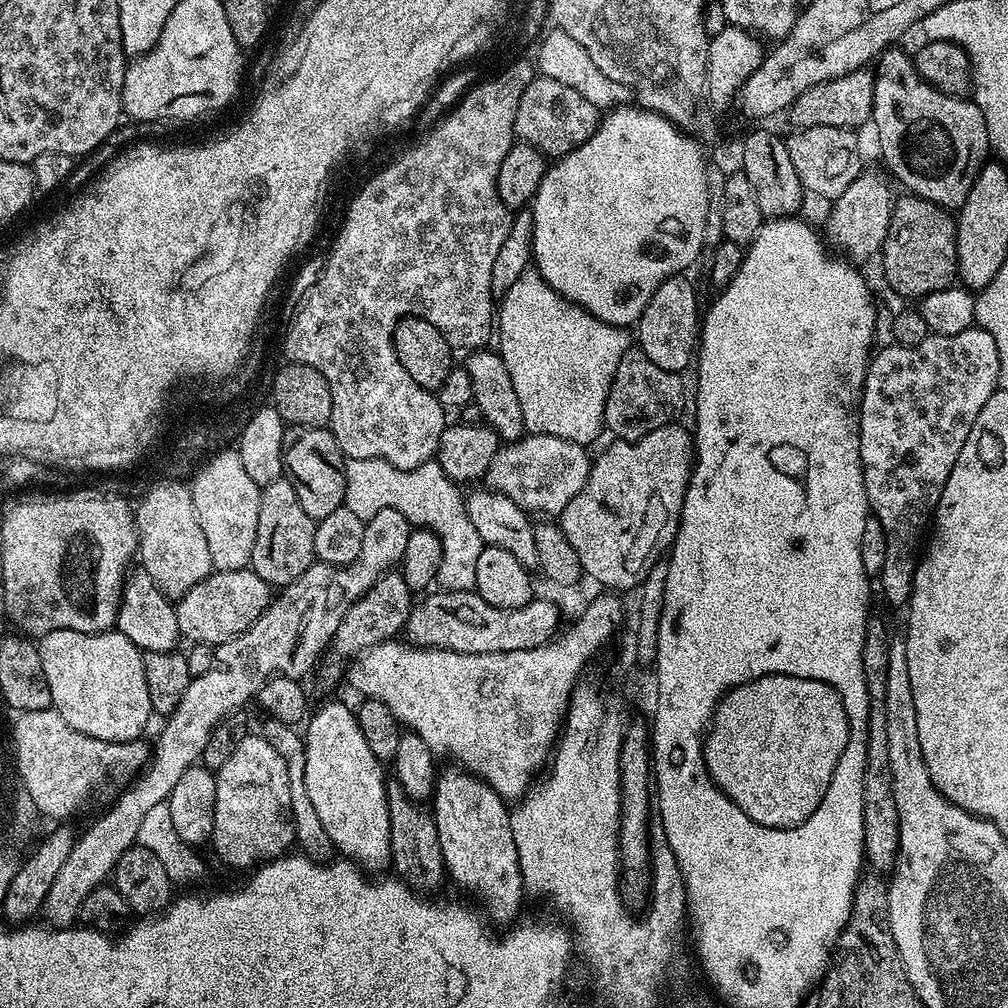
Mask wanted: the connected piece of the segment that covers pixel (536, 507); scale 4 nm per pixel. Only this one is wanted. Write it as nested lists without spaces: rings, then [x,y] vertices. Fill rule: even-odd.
[[[525,435],[523,438],[505,443],[490,462],[486,477],[487,487],[493,492],[506,494],[519,508],[529,514],[552,512],[558,514],[586,486],[586,478],[592,469],[589,449],[553,436]]]

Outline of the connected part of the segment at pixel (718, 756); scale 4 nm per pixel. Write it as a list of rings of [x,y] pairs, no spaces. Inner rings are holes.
[[[764,675],[762,678],[752,679],[748,683],[742,683],[731,691],[725,692],[716,704],[715,713],[704,739],[704,761],[707,764],[708,775],[716,787],[722,789],[752,821],[772,829],[793,828],[808,820],[810,814],[818,808],[822,798],[825,797],[830,778],[833,777],[833,772],[837,768],[838,758],[842,756],[846,742],[849,741],[850,724],[851,717],[847,705],[828,683],[818,682],[816,679],[794,678],[793,675]]]

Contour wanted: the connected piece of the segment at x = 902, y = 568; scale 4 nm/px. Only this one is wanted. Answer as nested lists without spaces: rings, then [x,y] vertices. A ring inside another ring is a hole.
[[[979,326],[962,334],[929,334],[917,344],[889,345],[868,362],[858,409],[860,461],[871,515],[886,534],[886,566],[878,583],[890,603],[904,606],[912,597],[922,541],[946,478],[982,406],[998,390],[1000,363],[994,338]]]

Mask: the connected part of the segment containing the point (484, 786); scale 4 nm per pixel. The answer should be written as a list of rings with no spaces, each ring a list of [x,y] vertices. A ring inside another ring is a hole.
[[[459,766],[448,767],[452,768],[439,769],[436,787],[430,797],[430,811],[438,830],[438,842],[442,846],[442,858],[447,875],[481,904],[479,907],[486,913],[489,921],[497,925],[498,923],[507,925],[517,919],[515,916],[520,912],[520,903],[526,900],[518,850],[514,846],[514,834],[510,830],[509,805],[485,780],[480,780],[474,773],[467,772],[465,768]]]

